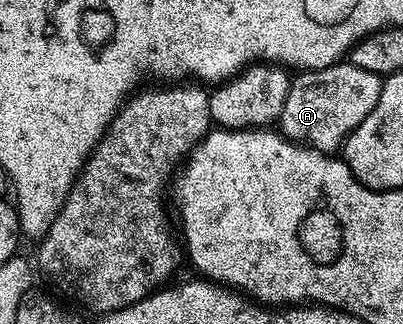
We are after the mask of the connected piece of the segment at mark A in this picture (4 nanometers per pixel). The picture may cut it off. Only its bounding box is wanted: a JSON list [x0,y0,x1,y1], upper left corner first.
[278,63,381,154]

